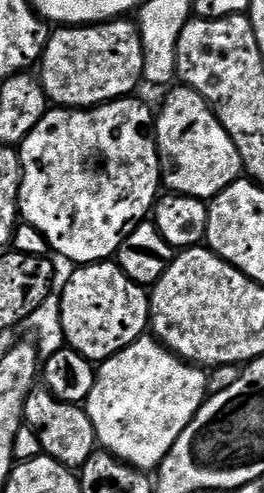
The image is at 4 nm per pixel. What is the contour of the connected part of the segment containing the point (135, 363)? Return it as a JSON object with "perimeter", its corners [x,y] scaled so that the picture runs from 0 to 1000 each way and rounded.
{"perimeter":[[[557,677],[367,740],[356,781],[318,826],[356,866],[367,899],[398,915],[508,949],[598,953],[610,951],[652,905],[667,905],[667,888],[682,888],[682,880],[705,870],[712,856],[727,856],[727,848],[780,809],[788,809],[784,757],[761,744],[659,720],[640,706],[598,696],[580,680]]]}

